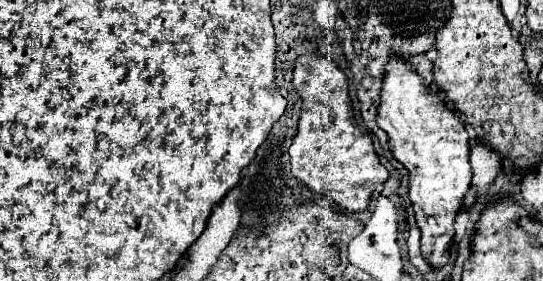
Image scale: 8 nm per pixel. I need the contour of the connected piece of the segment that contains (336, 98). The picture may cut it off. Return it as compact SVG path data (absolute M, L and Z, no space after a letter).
M303 55L295 61L293 85L303 99L299 131L289 147L293 177L307 189L331 197L349 213L365 211L375 187L387 181L389 171L381 165L371 135L353 121L345 73L327 57Z

